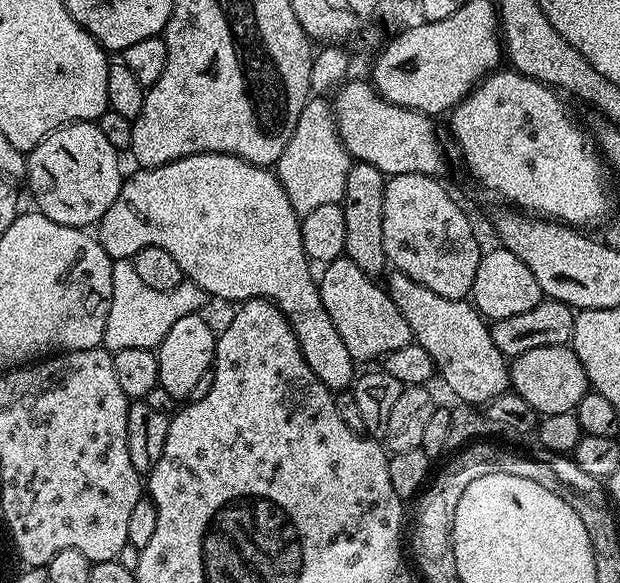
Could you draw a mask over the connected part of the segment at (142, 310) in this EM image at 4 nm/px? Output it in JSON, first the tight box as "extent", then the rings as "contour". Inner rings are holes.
{"extent":[103,259,206,352],"contour":[[[131,259],[118,260],[112,265],[112,301],[106,318],[103,347],[109,352],[131,348],[159,348],[162,338],[170,334],[170,326],[178,318],[197,315],[206,301],[206,293],[191,282],[178,285],[174,290],[150,290],[134,271]]]}

